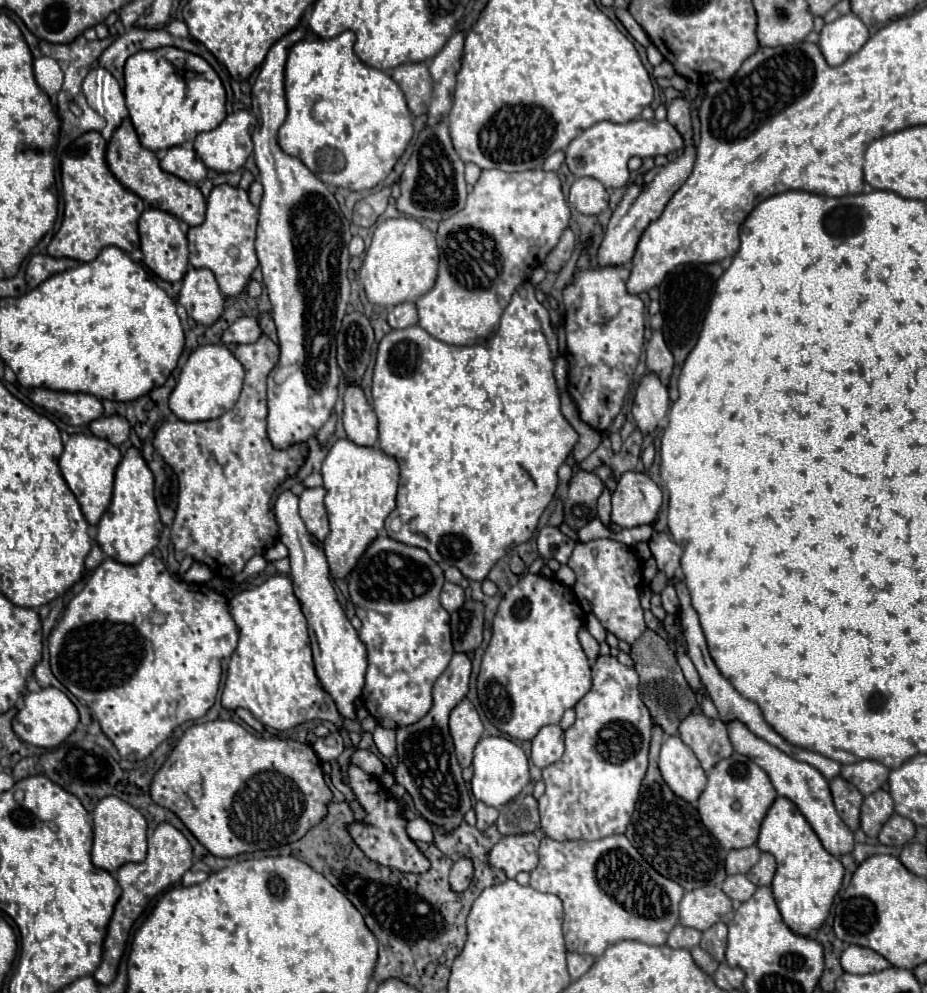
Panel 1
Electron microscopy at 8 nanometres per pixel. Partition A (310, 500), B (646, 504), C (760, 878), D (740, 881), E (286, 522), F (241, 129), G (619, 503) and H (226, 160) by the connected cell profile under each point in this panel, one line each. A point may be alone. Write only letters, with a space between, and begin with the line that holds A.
A
B G
C
D
E
F H

